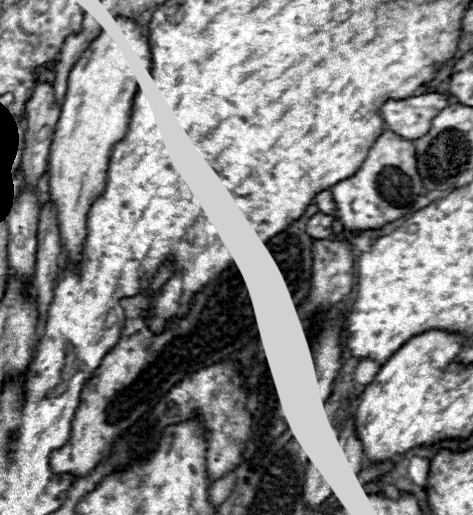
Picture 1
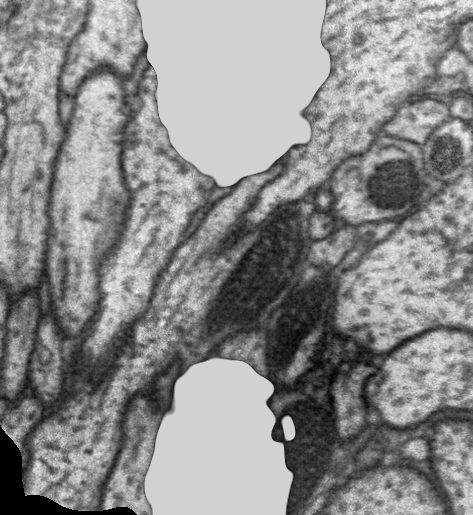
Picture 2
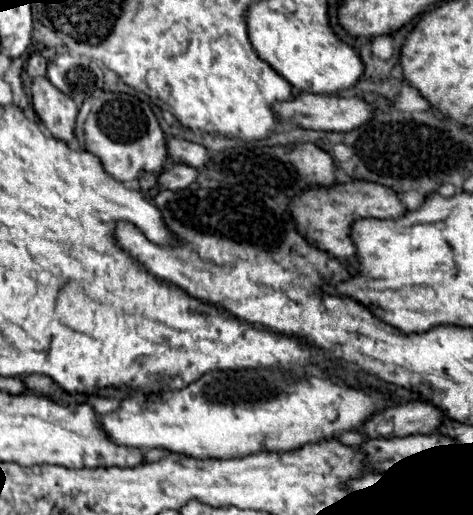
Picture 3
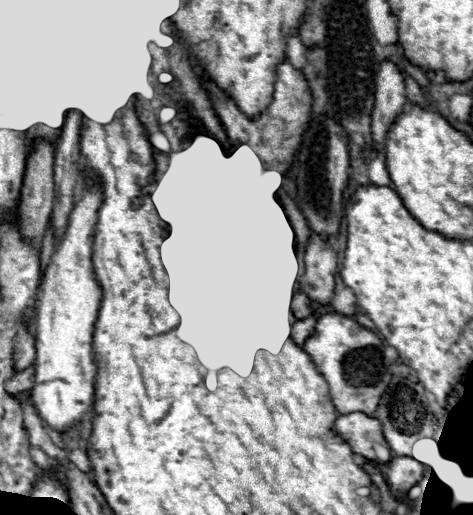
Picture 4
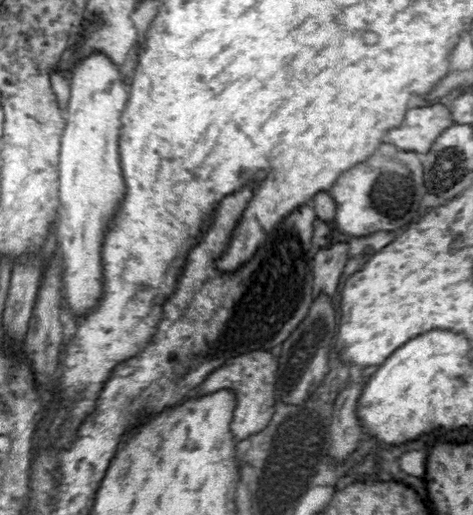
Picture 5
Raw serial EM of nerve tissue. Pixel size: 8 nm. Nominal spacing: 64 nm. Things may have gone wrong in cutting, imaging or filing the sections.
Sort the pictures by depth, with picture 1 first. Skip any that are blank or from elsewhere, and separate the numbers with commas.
1, 4, 5, 2, 3

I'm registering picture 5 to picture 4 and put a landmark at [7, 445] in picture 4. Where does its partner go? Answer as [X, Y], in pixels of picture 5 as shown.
[58, 8]

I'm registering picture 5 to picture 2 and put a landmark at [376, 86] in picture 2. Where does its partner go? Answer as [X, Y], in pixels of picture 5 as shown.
[385, 87]

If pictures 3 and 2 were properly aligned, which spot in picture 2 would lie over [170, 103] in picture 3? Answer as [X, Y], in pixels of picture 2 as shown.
[401, 232]

